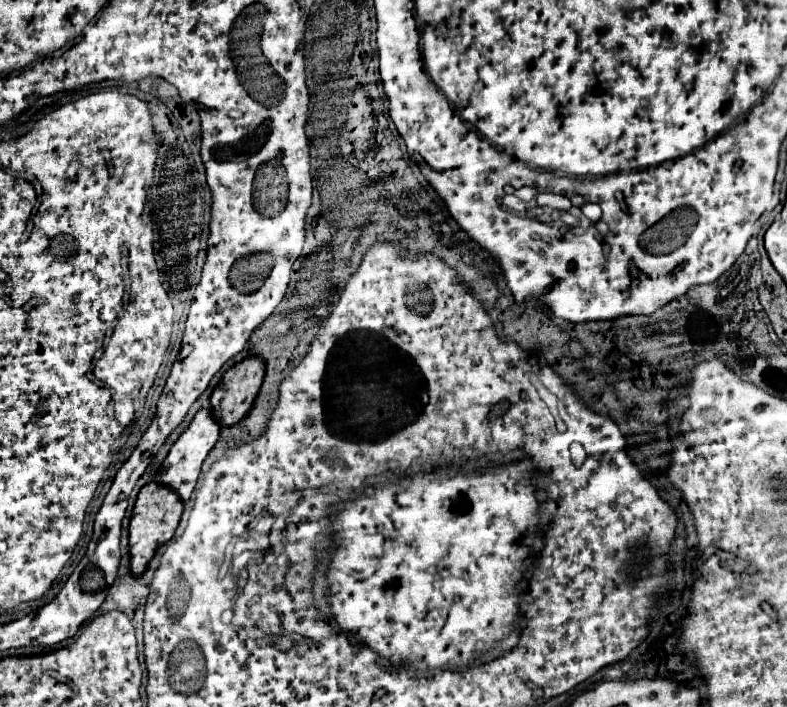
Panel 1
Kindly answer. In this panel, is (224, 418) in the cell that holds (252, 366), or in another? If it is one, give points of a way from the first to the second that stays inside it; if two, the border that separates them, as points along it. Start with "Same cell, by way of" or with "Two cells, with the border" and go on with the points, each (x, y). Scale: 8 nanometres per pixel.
Same cell, by way of (242, 368), (225, 416)

